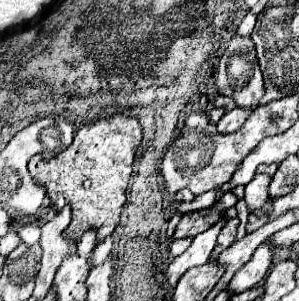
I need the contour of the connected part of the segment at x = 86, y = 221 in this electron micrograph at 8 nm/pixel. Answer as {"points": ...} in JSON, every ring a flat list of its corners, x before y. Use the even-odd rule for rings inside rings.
{"points":[[113,115,109,119,99,119,93,125,81,127,75,133,73,143,63,153,59,153,57,157,53,157,49,161,45,161,41,157,33,157,29,161,29,173,31,173,35,183,39,183,47,189,47,199,51,201,51,209,59,211,65,205,71,205,73,219,71,219,71,225,65,229,67,239,77,241,87,229,95,229,97,241,101,243,105,237,109,237,115,231,115,227,119,225,121,207,125,203,125,191,127,191,129,177,131,177,131,171,133,171,135,155,131,157,129,149,137,149,139,143,141,143,141,125,139,125,139,121,133,119,133,117,125,117,125,115],[95,145,125,145,125,149,103,149,103,147,97,149]]}

